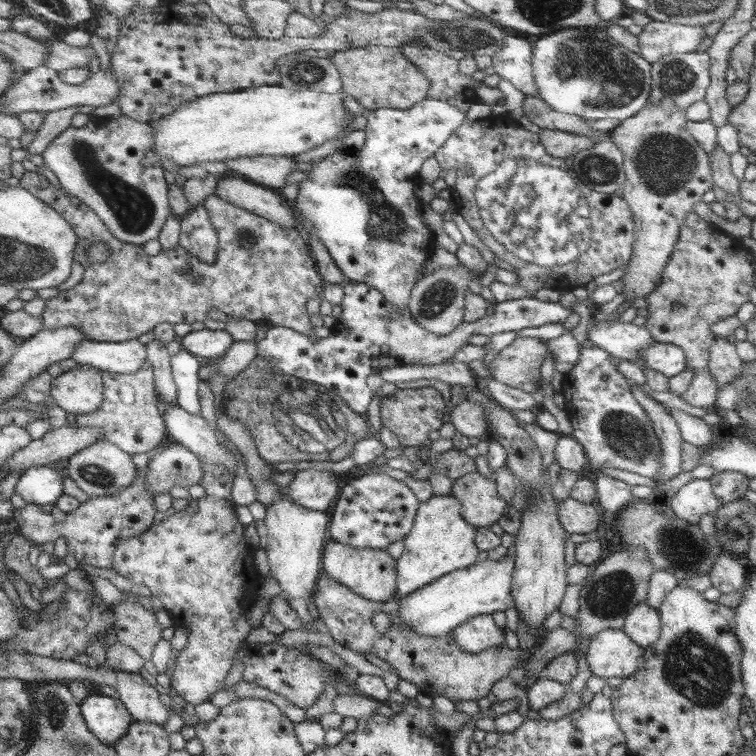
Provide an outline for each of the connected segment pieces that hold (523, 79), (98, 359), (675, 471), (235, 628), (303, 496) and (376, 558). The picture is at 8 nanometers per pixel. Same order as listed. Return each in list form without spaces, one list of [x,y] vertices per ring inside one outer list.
[[[506,35],[500,52],[492,56],[492,67],[496,75],[506,79],[520,93],[525,96],[538,97],[532,56],[534,56],[534,50],[528,40]]]
[[[137,339],[125,342],[80,342],[71,356],[78,364],[94,366],[98,371],[133,373],[147,359],[146,346]]]
[[[634,385],[632,393],[638,404],[645,409],[649,421],[653,424],[654,432],[661,441],[661,470],[653,478],[661,486],[676,478],[682,470],[682,443],[685,442],[681,428],[668,408],[651,397],[642,387]]]
[[[203,462],[202,470],[204,471],[201,484],[206,490],[206,497],[201,499],[191,500],[191,504],[184,510],[180,510],[174,515],[168,518],[164,518],[161,523],[149,528],[148,532],[144,532],[142,535],[138,535],[136,538],[128,539],[125,543],[122,543],[116,551],[116,555],[113,559],[114,571],[130,580],[133,585],[144,585],[151,590],[152,596],[156,596],[162,604],[164,609],[174,614],[174,620],[176,618],[182,618],[182,627],[186,627],[189,630],[187,645],[180,650],[180,656],[176,664],[174,665],[174,672],[171,674],[171,686],[174,687],[176,693],[180,695],[186,702],[190,704],[200,704],[209,700],[209,696],[216,694],[216,692],[222,691],[224,687],[224,681],[230,673],[230,669],[234,664],[238,664],[238,648],[242,648],[242,641],[246,642],[246,637],[250,636],[250,609],[254,605],[255,601],[260,598],[259,588],[265,581],[266,577],[263,577],[258,572],[258,556],[256,555],[256,547],[254,544],[250,544],[250,536],[246,536],[247,524],[242,524],[241,517],[238,516],[237,509],[234,507],[232,500],[231,490],[234,484],[235,475],[230,472],[225,466],[219,464],[210,464],[209,462]]]
[[[306,469],[297,471],[286,493],[296,504],[308,510],[324,512],[338,496],[338,474],[332,471]]]
[[[331,540],[330,544],[326,544],[325,564],[322,570],[330,576],[330,580],[340,582],[354,594],[362,596],[364,600],[386,602],[392,600],[397,594],[396,560],[386,550],[380,548],[354,548]]]

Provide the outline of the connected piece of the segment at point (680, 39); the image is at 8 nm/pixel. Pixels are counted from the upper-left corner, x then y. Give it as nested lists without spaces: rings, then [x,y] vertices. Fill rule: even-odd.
[[[653,20],[637,36],[640,55],[652,65],[662,56],[696,52],[705,37],[702,26],[686,26]]]

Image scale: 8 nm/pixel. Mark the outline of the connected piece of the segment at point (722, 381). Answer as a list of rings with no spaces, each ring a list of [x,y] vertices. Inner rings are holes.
[[[718,337],[710,346],[709,366],[706,370],[714,376],[719,388],[728,384],[742,372],[743,360],[738,356],[734,345],[727,338]]]

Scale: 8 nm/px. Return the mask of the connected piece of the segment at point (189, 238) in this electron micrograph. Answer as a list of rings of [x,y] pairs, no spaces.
[[[204,206],[190,209],[181,217],[181,233],[178,247],[186,249],[201,264],[212,264],[217,259],[220,237]]]

